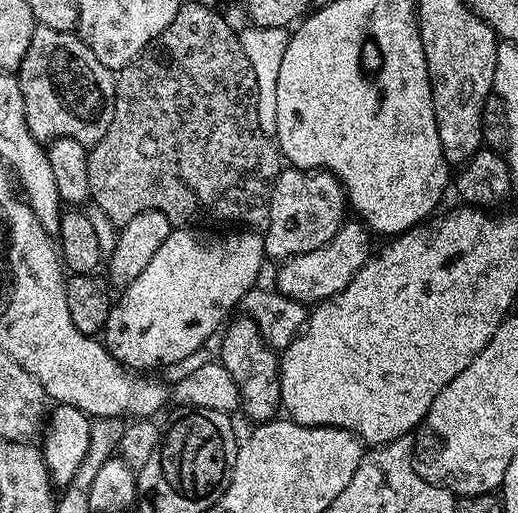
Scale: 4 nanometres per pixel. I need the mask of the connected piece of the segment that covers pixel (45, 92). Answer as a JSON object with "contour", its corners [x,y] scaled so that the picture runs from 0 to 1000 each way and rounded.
{"contour":[[[71,49],[58,99],[50,99],[31,144],[52,246],[73,275],[93,279],[112,267],[135,267],[166,279],[170,267],[191,271],[201,261],[205,240],[220,224],[224,152],[218,136],[189,123],[189,107],[145,62],[122,64]]]}

